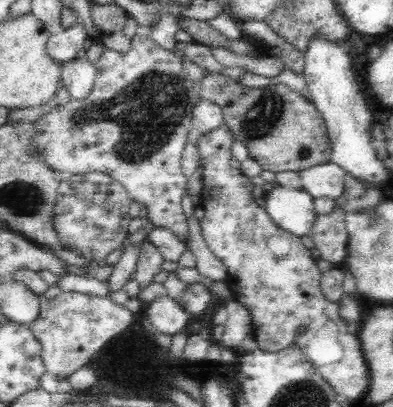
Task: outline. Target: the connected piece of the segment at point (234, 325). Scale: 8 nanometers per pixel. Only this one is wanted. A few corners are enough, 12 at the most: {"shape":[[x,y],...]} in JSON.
{"shape":[[236,298],[224,302],[223,347],[252,334],[250,309]]}

